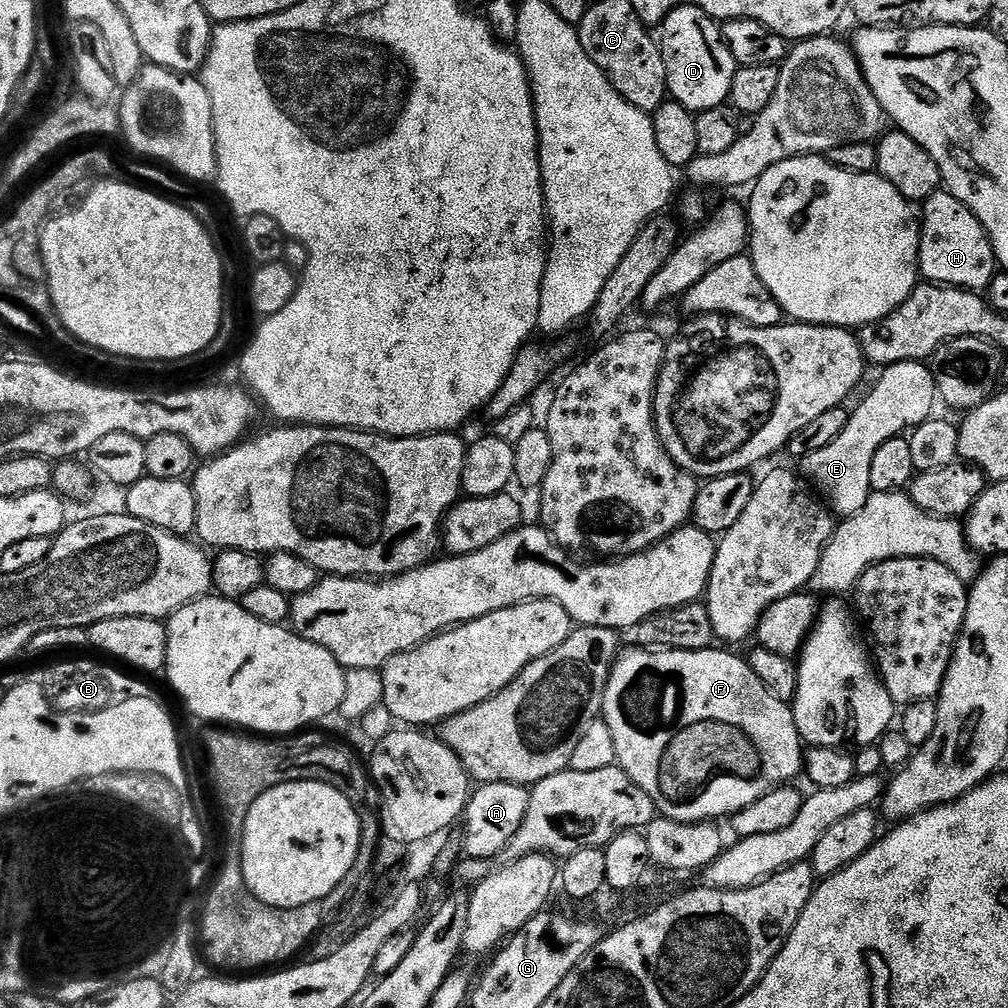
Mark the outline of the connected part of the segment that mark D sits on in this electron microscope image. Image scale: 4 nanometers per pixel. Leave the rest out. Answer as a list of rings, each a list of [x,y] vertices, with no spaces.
[[[699,3],[679,4],[664,19],[658,32],[658,43],[666,66],[668,95],[675,103],[694,114],[722,108],[729,103],[738,65],[726,46],[721,25],[706,15]]]

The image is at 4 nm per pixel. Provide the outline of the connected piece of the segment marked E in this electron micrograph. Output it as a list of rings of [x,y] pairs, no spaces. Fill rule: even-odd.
[[[918,360],[898,362],[887,365],[881,372],[884,373],[880,381],[869,390],[868,397],[856,409],[851,409],[842,434],[821,443],[824,445],[813,452],[811,449],[799,461],[804,471],[803,479],[812,483],[821,492],[816,491],[821,497],[828,496],[827,507],[840,518],[858,514],[872,495],[870,465],[874,463],[874,454],[878,454],[878,446],[933,419],[932,407],[938,404],[936,383],[927,363]]]

